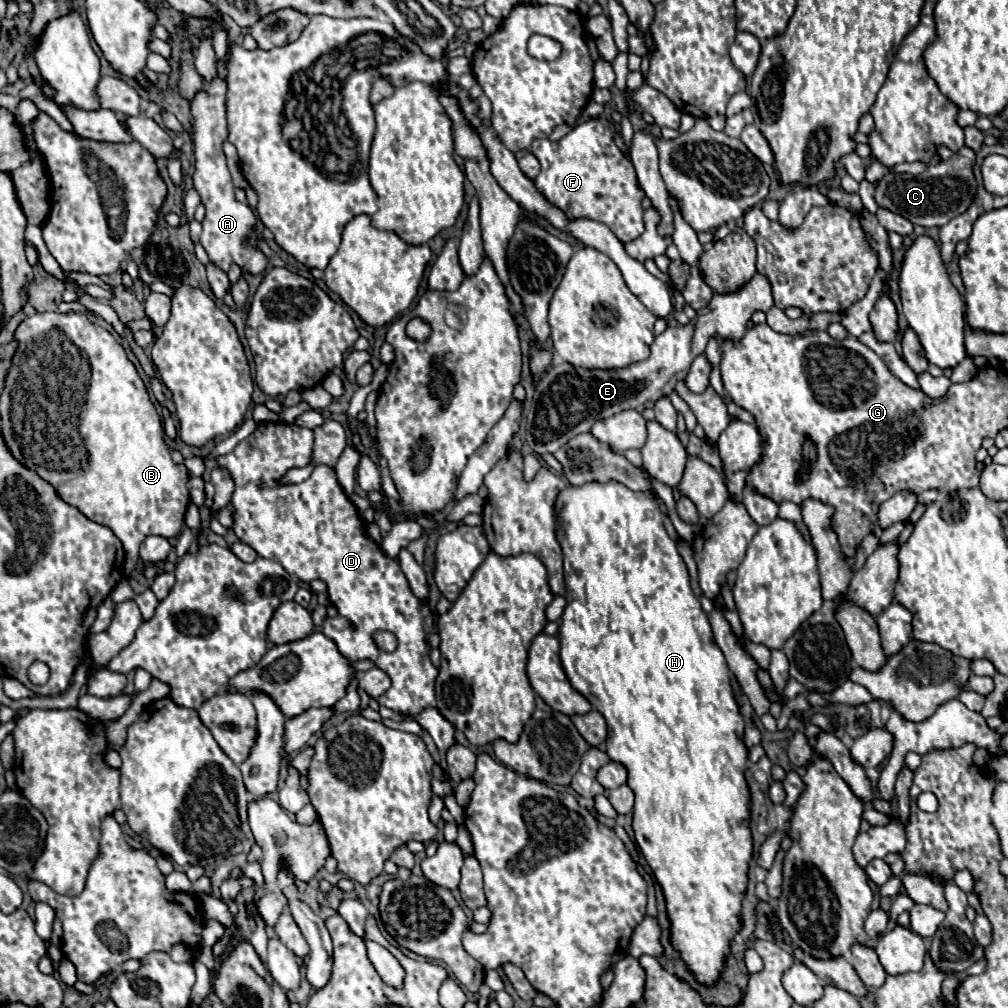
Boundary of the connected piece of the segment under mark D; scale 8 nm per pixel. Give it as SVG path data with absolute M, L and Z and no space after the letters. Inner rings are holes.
M270 422L270 424L258 424L258 428L246 440L242 440L234 448L234 452L216 458L216 466L224 468L236 484L230 500L232 516L234 516L232 530L238 536L238 540L252 546L258 556L280 562L284 570L296 576L298 580L302 582L312 582L316 578L324 580L328 584L328 598L338 608L338 616L326 618L322 626L324 636L334 640L342 656L348 658L350 662L368 658L376 664L376 668L380 668L390 676L392 688L388 688L388 692L384 692L378 698L380 706L404 714L418 714L422 708L436 704L434 680L438 676L438 670L430 662L430 646L428 646L428 634L434 626L432 612L426 604L422 604L412 594L408 580L400 570L398 560L388 558L378 546L374 546L374 542L368 540L364 530L360 528L350 530L350 504L344 502L344 492L338 484L333 468L324 465L316 466L312 476L302 484L280 482L290 468L306 466L310 462L312 444L314 444L312 430L300 428L296 424ZM384 630L392 632L398 640L394 652L384 652L374 642L374 634Z

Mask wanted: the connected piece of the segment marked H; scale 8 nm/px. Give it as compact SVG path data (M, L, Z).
M590 482L584 486L566 486L558 500L556 500L557 529L556 536L560 540L562 552L564 552L564 582L566 582L566 600L568 606L562 614L562 624L558 638L560 640L560 658L564 672L570 680L570 684L606 718L608 724L608 740L606 740L606 754L614 762L622 762L628 770L628 786L632 788L636 796L634 804L634 834L636 844L648 864L654 870L656 880L660 882L664 896L666 896L666 908L672 922L672 944L680 952L682 960L694 970L700 982L714 984L718 980L718 972L722 968L724 956L728 954L728 942L740 928L740 906L742 896L748 882L748 860L752 856L752 836L748 828L748 802L750 792L744 780L744 764L748 760L748 748L742 742L744 734L744 720L738 710L738 704L734 700L732 692L732 672L728 670L728 664L724 660L724 654L716 646L710 630L710 622L706 612L702 610L698 598L694 596L690 582L688 582L688 570L678 554L676 542L670 540L670 536L664 530L664 524L660 524L660 508L654 500L646 498L642 492L632 492L626 486L618 482L598 484Z

